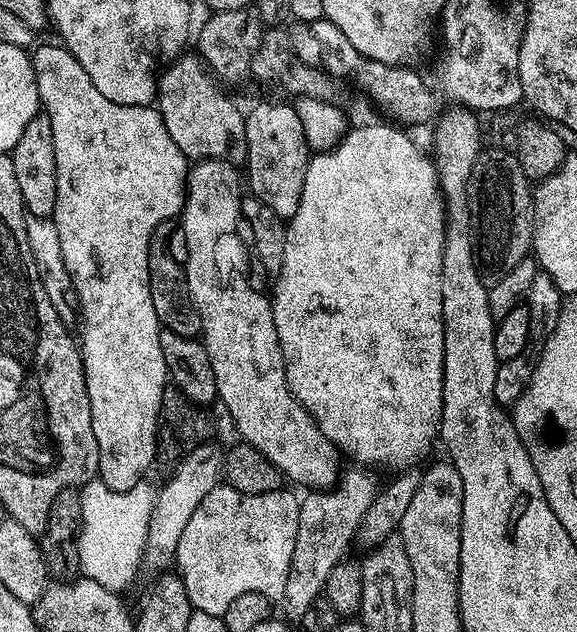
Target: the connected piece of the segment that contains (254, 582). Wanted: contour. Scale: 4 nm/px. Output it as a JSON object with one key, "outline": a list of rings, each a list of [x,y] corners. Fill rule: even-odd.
{"outline":[[[217,486],[202,498],[198,510],[190,514],[182,538],[178,538],[178,550],[174,561],[175,571],[186,586],[193,609],[206,614],[223,616],[226,606],[242,594],[257,592],[276,602],[286,590],[286,574],[290,574],[290,562],[294,558],[294,542],[298,538],[298,514],[300,500],[289,490],[270,494],[242,494],[227,486]]]}

